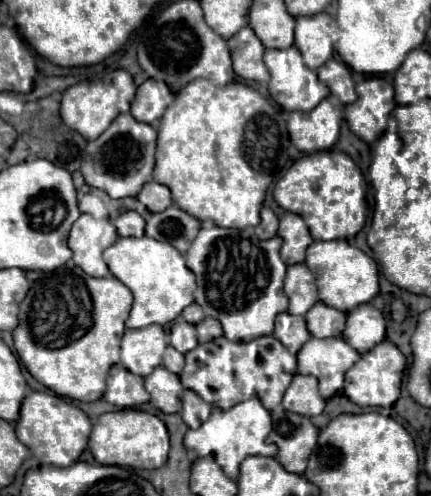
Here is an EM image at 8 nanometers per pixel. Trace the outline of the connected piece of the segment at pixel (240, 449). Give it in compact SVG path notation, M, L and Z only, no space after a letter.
M252 396L244 402L234 404L228 410L222 410L222 408L214 406L212 412L210 412L210 418L206 422L202 422L200 428L196 428L196 430L188 428L188 432L184 434L184 448L192 450L198 458L214 454L216 462L226 472L226 476L236 480L240 462L246 456L254 456L254 454L258 454L258 456L276 456L278 454L276 444L268 442L270 432L272 432L270 410L266 410L262 406L258 396Z

